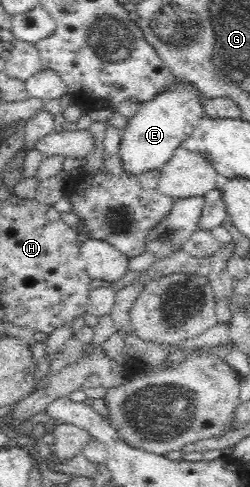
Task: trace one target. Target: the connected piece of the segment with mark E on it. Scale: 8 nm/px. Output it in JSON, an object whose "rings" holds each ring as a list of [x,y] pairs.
{"rings":[[[179,81],[170,84],[150,101],[141,103],[140,109],[121,130],[118,157],[128,174],[138,175],[153,169],[162,169],[173,156],[174,150],[194,131],[204,117],[202,94],[194,84]]]}

